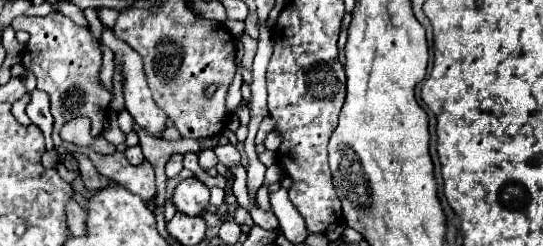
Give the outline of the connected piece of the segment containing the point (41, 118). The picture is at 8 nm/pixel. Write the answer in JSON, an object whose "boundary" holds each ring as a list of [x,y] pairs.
{"boundary":[[[34,89],[34,91],[30,93],[30,97],[32,97],[32,99],[30,99],[28,107],[26,107],[26,115],[30,117],[30,121],[32,121],[34,125],[38,125],[38,127],[42,129],[42,133],[44,133],[44,137],[46,137],[46,149],[52,151],[52,149],[54,149],[52,137],[50,137],[50,133],[52,133],[52,113],[50,113],[48,95],[46,95],[44,91]]]}

